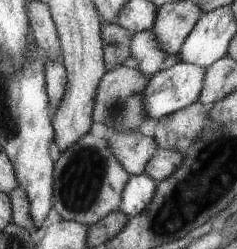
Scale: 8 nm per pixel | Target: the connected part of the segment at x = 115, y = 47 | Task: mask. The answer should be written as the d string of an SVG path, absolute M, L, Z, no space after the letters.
M103 23L101 28L106 68L112 70L122 64L130 63L130 43L134 33L114 23Z

